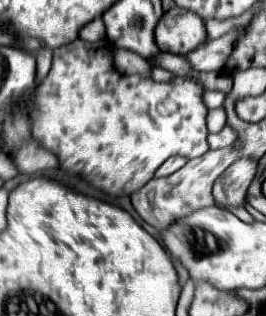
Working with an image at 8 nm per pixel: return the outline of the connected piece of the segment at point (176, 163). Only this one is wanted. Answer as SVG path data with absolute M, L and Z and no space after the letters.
M171 157L171 159L167 159L167 161L155 171L155 177L167 177L167 175L179 171L185 163L187 163L185 157Z

